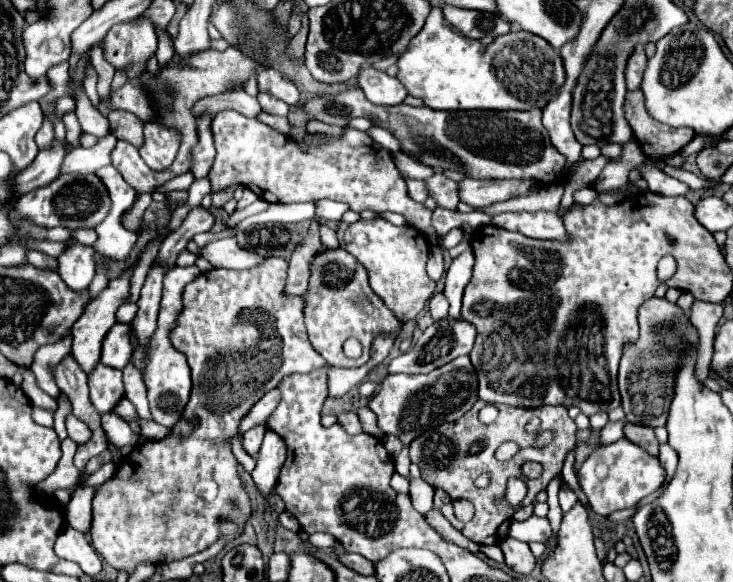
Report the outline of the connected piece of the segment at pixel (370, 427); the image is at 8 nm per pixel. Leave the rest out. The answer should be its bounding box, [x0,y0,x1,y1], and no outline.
[354,406,382,438]

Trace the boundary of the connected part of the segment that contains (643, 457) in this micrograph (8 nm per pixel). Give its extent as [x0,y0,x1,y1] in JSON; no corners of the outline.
[578,438,666,516]

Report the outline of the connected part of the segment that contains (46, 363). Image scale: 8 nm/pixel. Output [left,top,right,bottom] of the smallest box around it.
[30,332,72,396]

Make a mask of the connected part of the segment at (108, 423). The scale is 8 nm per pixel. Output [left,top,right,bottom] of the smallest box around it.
[102,412,140,448]

